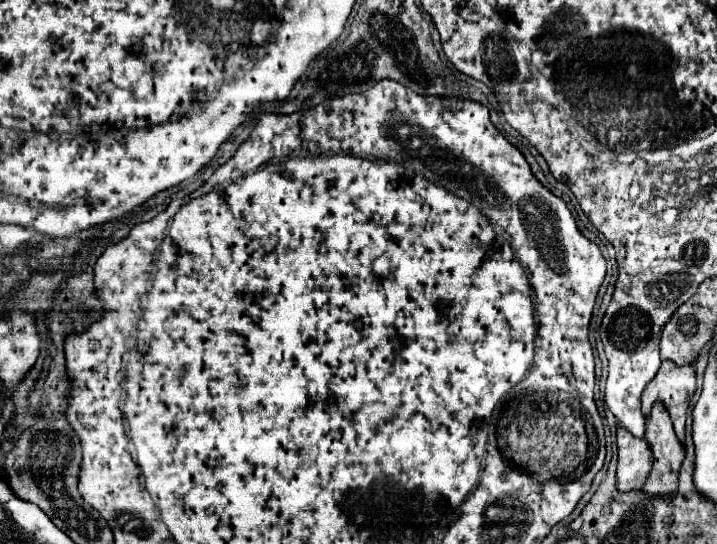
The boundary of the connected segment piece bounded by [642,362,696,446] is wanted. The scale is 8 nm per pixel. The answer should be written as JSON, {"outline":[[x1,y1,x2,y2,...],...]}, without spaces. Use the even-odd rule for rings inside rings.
{"outline":[[662,362,660,372,646,386,646,390,642,394,642,412,644,412,644,416,650,416,654,402,664,404,674,422,676,436,678,436,680,444,684,446,686,408,688,408,694,392,696,392,696,372,694,372,692,364,676,366,672,362]]}

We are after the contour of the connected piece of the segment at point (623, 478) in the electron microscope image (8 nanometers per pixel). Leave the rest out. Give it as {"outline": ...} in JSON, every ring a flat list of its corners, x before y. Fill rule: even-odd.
{"outline":[[620,426,616,432,616,446,618,446,618,470,616,470,618,492,642,490,652,468,652,456,646,440,634,438,626,428]]}

